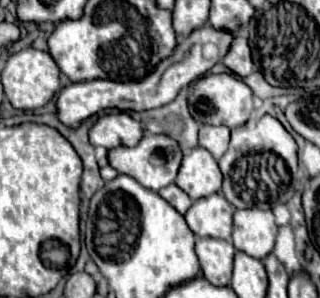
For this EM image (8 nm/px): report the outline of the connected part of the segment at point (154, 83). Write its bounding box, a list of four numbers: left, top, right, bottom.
[58,26,234,128]

